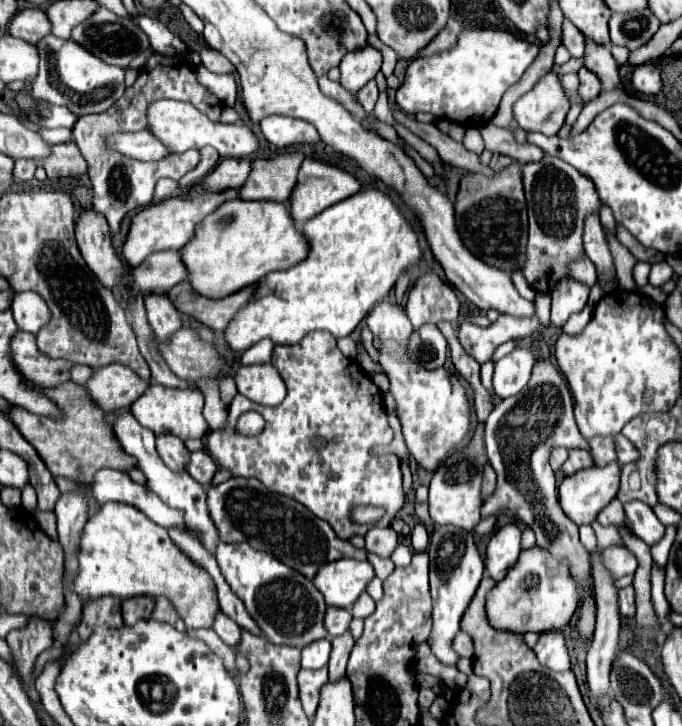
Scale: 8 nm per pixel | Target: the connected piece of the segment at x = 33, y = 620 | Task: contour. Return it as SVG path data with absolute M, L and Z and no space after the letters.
M31 616L25 628L19 630L11 630L7 634L7 642L11 646L13 658L17 662L17 670L25 682L25 686L29 688L29 696L33 696L33 700L39 700L39 694L33 686L33 678L31 678L31 670L35 664L35 658L51 648L53 644L53 628L47 620Z

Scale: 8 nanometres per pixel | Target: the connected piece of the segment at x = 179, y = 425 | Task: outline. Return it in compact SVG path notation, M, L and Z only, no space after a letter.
M153 384L139 400L131 404L133 416L155 434L169 432L173 436L179 436L181 440L191 438L203 438L209 432L209 426L203 418L203 394L199 390L181 390L181 388L167 388L161 384Z

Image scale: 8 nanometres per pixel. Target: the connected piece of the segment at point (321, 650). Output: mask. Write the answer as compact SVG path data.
M315 640L313 644L307 644L301 654L301 666L309 670L317 670L327 666L331 654L331 642L329 640Z

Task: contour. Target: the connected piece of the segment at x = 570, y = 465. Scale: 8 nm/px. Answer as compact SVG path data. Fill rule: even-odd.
M575 448L575 450L569 452L569 460L563 464L563 472L565 472L565 474L575 474L575 472L579 472L581 468L589 468L589 466L593 466L591 456L589 456L585 450Z

